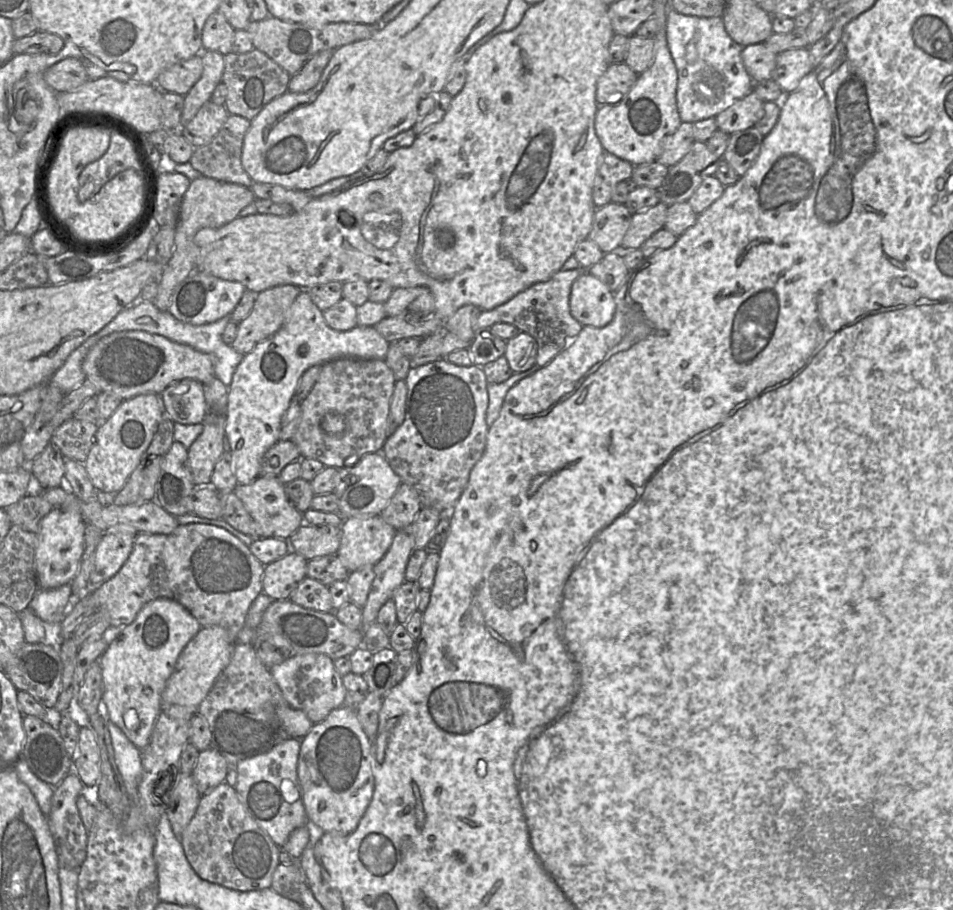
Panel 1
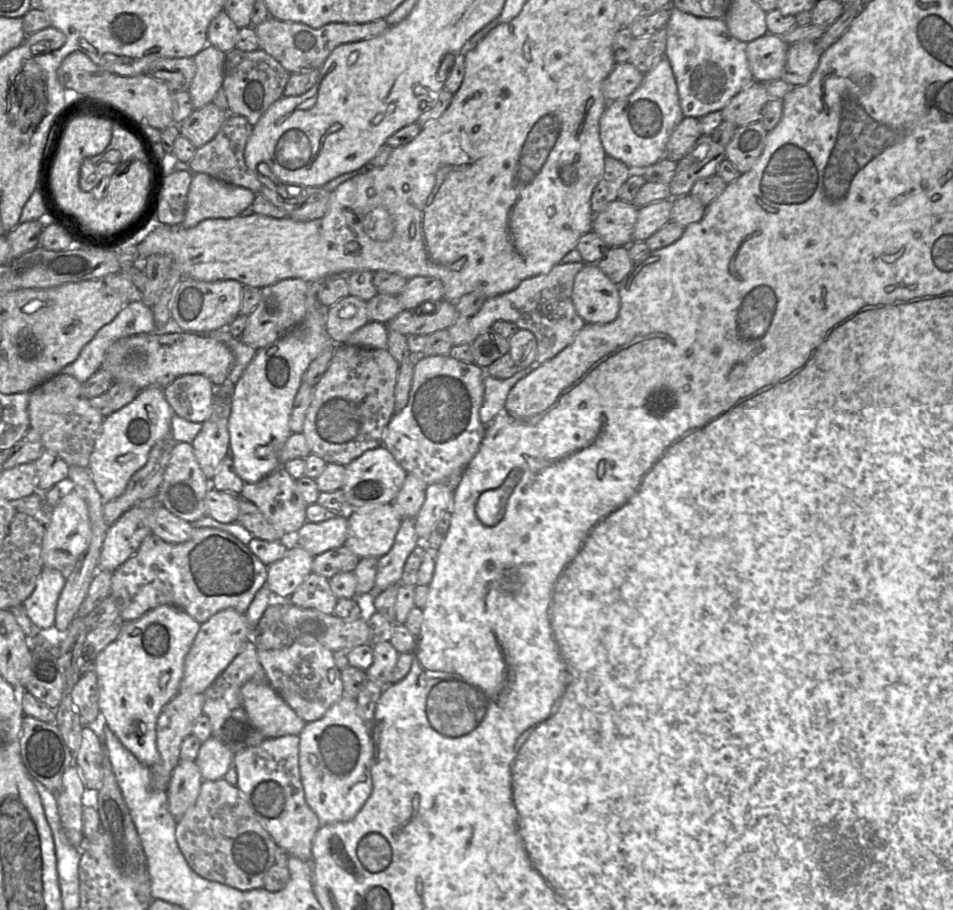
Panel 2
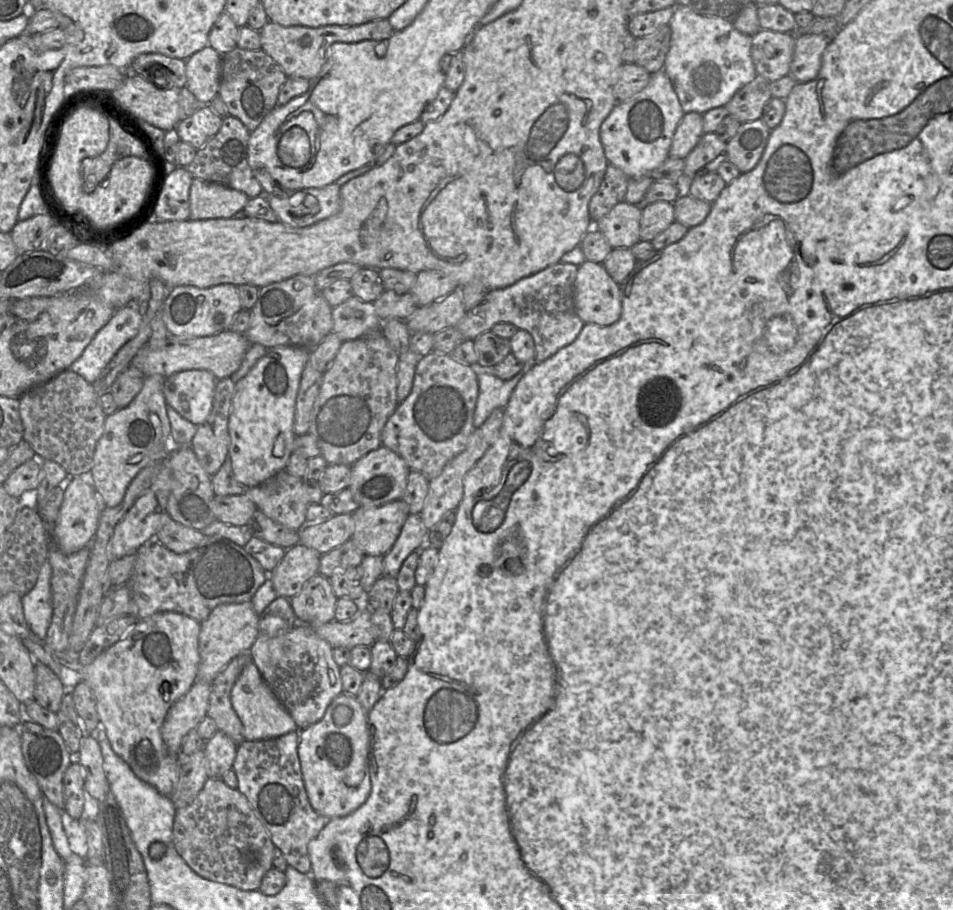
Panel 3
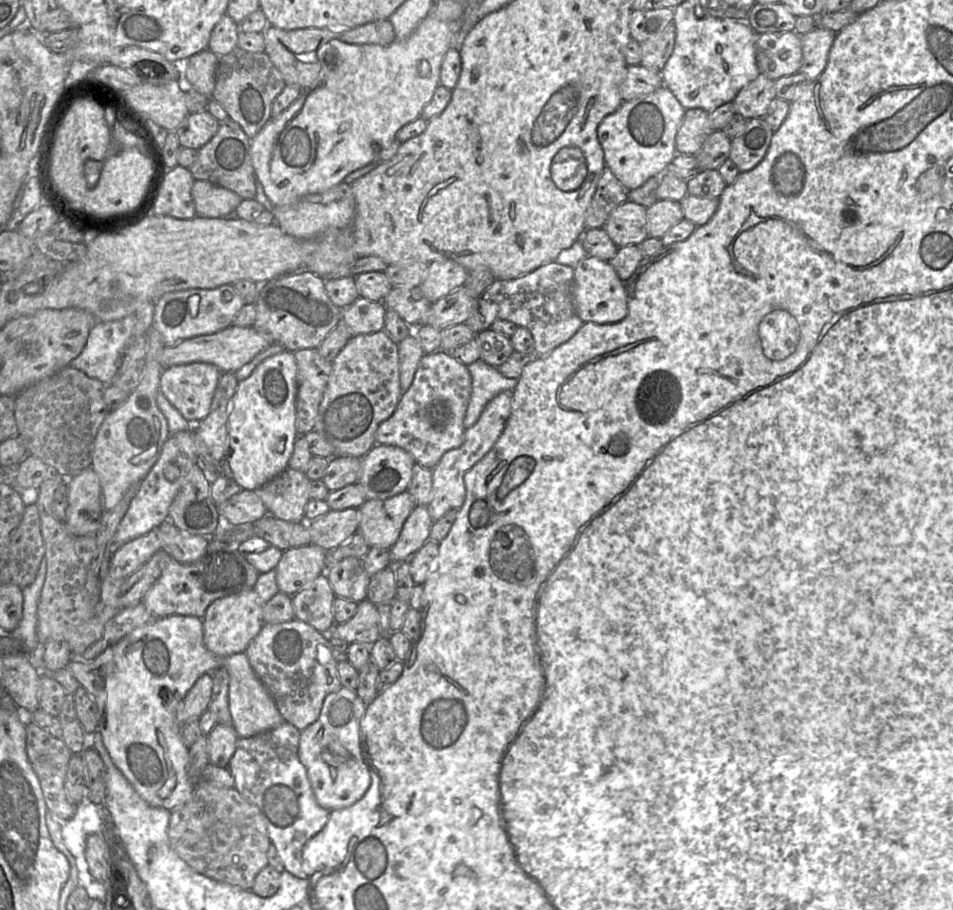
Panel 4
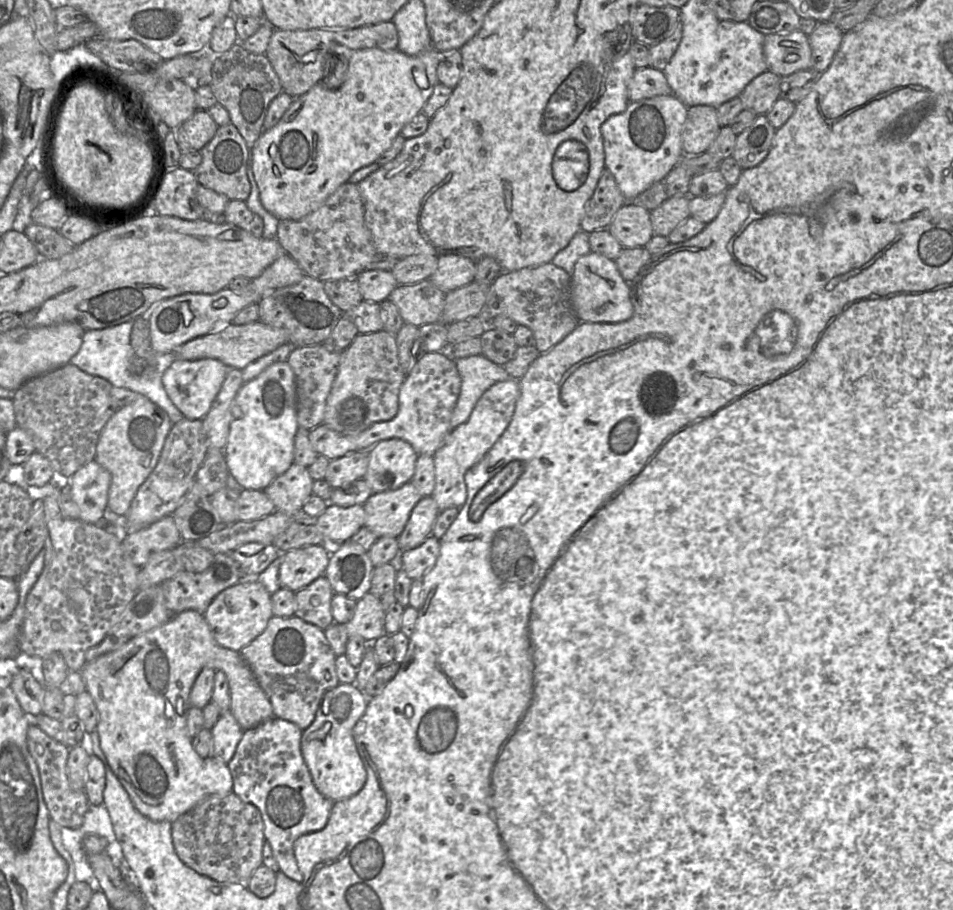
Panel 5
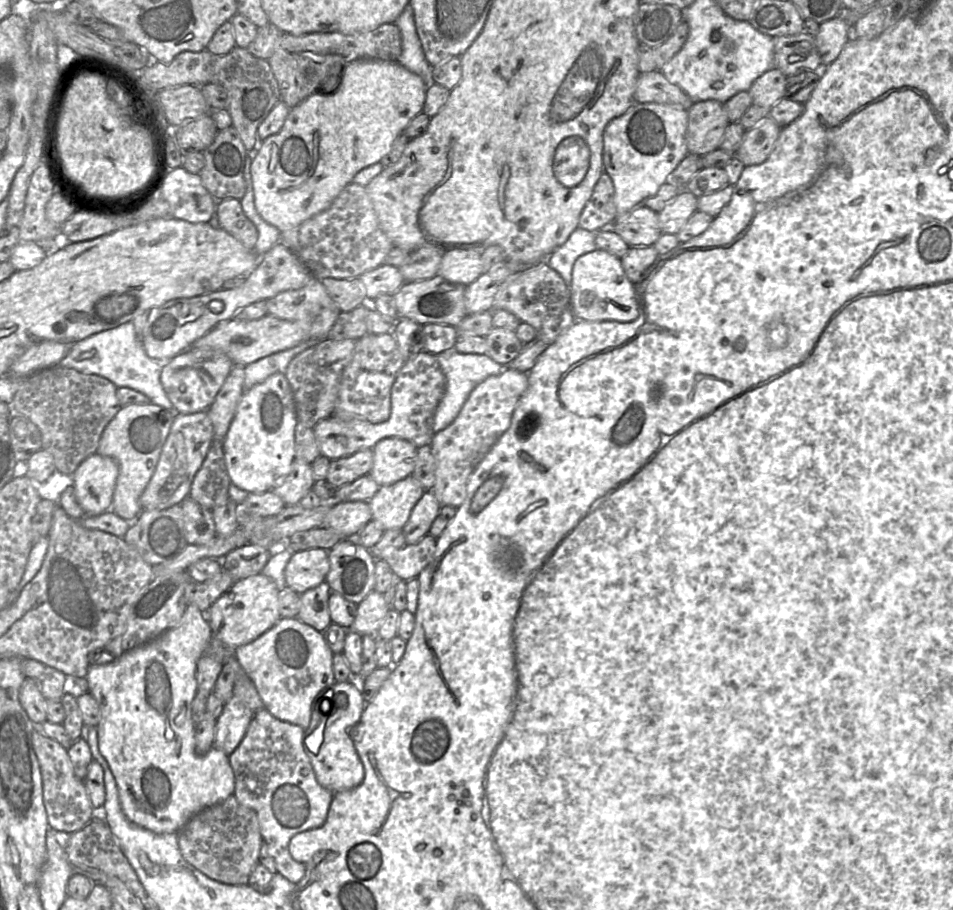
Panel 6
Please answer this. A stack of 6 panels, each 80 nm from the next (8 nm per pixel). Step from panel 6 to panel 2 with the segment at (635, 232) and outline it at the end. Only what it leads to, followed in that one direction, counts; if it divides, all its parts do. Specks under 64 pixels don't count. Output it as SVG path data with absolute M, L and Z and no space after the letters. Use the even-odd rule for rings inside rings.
M616 199L593 219L592 230L609 248L626 246L633 241L638 208L633 202Z

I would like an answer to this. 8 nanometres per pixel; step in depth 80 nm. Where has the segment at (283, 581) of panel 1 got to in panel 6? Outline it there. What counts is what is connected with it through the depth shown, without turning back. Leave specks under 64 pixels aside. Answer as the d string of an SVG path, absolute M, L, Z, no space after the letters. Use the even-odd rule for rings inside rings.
M312 548L294 552L285 567L286 585L298 594L326 582L330 569L328 551Z

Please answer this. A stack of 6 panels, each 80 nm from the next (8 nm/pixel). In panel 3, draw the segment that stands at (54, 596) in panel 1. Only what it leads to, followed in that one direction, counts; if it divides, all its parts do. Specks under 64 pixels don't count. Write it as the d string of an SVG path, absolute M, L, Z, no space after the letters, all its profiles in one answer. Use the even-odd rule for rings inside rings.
M46 560L41 567L35 586L22 597L25 620L31 631L41 640L46 638L54 610L51 575L51 564Z

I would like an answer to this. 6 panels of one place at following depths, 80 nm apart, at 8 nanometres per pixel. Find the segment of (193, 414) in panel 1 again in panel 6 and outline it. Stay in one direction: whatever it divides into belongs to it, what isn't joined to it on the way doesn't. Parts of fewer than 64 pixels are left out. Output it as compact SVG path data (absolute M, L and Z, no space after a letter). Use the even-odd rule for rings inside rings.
M188 348L162 368L160 382L176 413L207 411L233 366L232 360L220 351Z

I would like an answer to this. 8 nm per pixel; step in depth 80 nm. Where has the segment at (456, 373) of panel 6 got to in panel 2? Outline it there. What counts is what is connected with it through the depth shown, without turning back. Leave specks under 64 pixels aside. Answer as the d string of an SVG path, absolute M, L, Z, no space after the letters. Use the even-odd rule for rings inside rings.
M534 362L529 367L522 369L507 379L497 379L486 375L484 377L484 396L480 407L479 417L484 425L489 425L503 408L510 389L523 377L531 373L537 367Z

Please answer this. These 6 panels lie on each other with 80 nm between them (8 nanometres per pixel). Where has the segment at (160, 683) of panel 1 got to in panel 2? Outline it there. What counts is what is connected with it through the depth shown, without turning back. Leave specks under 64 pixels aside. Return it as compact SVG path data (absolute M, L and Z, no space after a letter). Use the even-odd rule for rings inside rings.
M162 605L141 618L123 623L117 639L101 651L95 661L99 690L99 709L110 730L143 764L151 767L160 760L156 742L156 724L162 709L180 692L185 657L201 624L180 608Z

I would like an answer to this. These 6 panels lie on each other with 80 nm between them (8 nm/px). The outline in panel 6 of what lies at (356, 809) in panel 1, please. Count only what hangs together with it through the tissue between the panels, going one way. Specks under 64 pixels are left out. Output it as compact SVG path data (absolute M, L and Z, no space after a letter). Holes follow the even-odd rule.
M356 680L335 682L333 685L323 689L313 702L311 721L304 732L303 746L311 761L317 782L332 793L354 789L364 779L364 767L354 747L350 730L360 720L365 705L366 702L363 699L360 684Z

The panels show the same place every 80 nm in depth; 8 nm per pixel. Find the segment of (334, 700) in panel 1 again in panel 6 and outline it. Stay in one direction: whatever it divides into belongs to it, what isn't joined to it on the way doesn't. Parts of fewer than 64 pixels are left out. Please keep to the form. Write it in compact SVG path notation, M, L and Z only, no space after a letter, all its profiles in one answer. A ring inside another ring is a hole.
M297 617L280 618L266 633L251 643L231 649L243 671L254 683L264 708L275 718L299 725L306 730L311 721L317 695L336 680L333 672L334 653L323 632L301 622Z

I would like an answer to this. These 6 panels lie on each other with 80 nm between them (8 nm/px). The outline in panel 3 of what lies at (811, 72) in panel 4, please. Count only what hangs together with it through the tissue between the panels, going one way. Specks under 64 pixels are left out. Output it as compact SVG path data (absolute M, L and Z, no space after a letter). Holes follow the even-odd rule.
M795 30L796 39L789 76L796 83L816 78L821 67L822 54L831 37L822 34L803 34Z

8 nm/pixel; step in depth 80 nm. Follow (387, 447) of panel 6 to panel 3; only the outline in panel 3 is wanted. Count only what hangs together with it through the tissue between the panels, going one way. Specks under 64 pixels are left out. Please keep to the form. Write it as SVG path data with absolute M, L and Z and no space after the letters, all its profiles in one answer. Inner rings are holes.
M381 445L351 466L349 489L359 506L378 507L401 499L405 492L410 469L392 450Z

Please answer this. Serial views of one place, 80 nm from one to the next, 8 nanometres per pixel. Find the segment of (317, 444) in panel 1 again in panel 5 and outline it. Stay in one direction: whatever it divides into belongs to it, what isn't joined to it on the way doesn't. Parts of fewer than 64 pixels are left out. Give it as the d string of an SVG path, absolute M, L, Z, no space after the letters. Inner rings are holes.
M385 330L359 333L341 353L322 424L342 435L356 435L374 423L391 420L397 413L399 390L406 375L399 363L395 335Z

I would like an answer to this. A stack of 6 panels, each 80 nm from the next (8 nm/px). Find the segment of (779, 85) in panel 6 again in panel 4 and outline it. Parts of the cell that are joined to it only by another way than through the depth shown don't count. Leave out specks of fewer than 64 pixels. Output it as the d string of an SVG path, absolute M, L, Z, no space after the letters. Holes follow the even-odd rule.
M760 73L744 86L732 101L735 114L740 114L747 120L765 117L776 98L775 81Z

